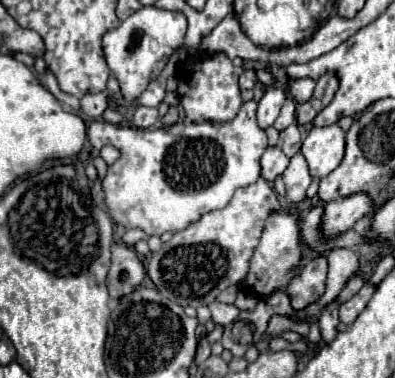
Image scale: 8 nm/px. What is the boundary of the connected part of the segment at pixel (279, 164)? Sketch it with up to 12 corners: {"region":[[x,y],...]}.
{"region":[[268,147],[260,159],[262,177],[274,181],[288,167],[278,147]]}

